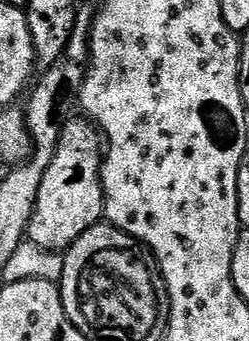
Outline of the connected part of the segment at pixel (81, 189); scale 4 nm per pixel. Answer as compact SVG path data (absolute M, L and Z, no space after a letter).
M76 115L64 122L54 159L46 167L34 215L26 234L31 244L53 251L67 250L87 229L101 224L104 217L104 189L100 186L102 134L91 121Z

